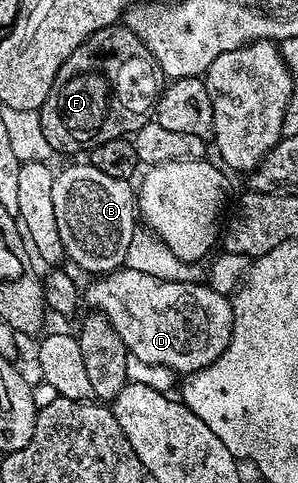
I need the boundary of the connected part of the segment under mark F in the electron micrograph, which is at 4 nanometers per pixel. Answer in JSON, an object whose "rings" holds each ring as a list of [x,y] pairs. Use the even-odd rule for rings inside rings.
{"rings":[[[117,24],[115,26],[107,26],[98,32],[94,32],[82,45],[74,48],[74,52],[62,64],[62,68],[58,68],[58,76],[54,80],[54,84],[50,88],[50,96],[46,96],[46,100],[40,105],[39,113],[42,124],[43,135],[46,136],[46,144],[50,144],[50,148],[57,155],[59,154],[76,154],[79,150],[89,152],[98,145],[104,145],[107,141],[115,138],[122,138],[135,134],[138,128],[142,128],[142,124],[153,121],[156,112],[156,102],[160,99],[160,93],[164,91],[166,79],[162,68],[158,64],[158,60],[154,56],[154,52],[150,52],[150,48],[146,48],[146,44],[127,24]]]}

